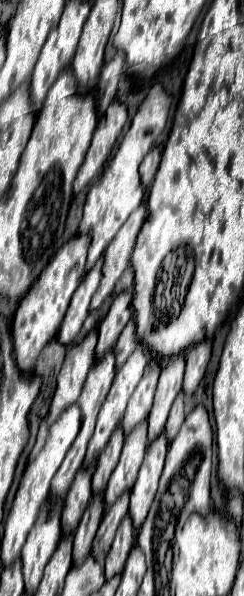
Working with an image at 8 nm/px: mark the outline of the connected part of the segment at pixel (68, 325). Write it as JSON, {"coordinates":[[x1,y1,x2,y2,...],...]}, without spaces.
{"coordinates":[[102,258,96,262,96,266,84,276,84,280,80,282,78,290,72,296,72,302,68,306,68,312,62,320,62,326,58,330,58,342,64,346,72,346,86,316,88,316,88,306,90,306,90,298,96,292,98,284,102,278]]}

